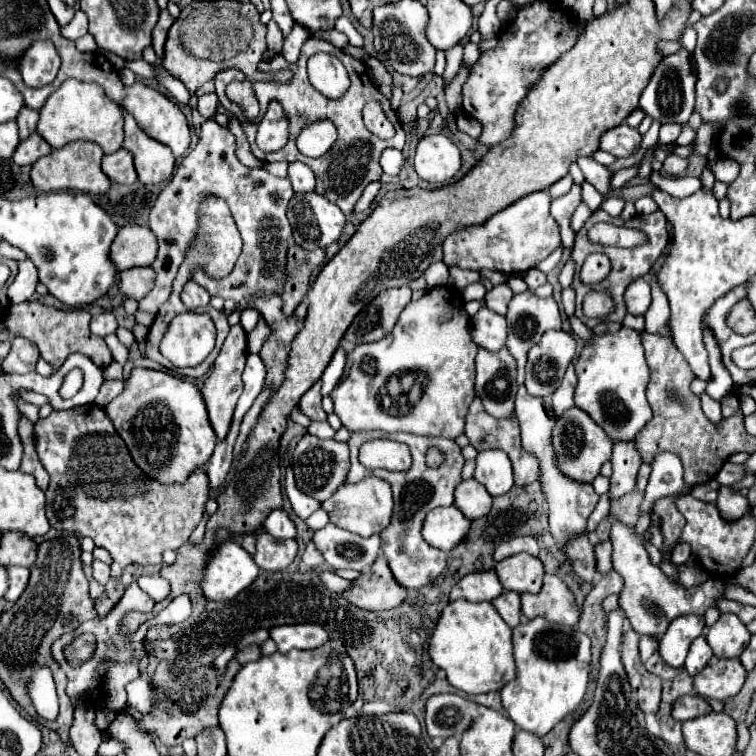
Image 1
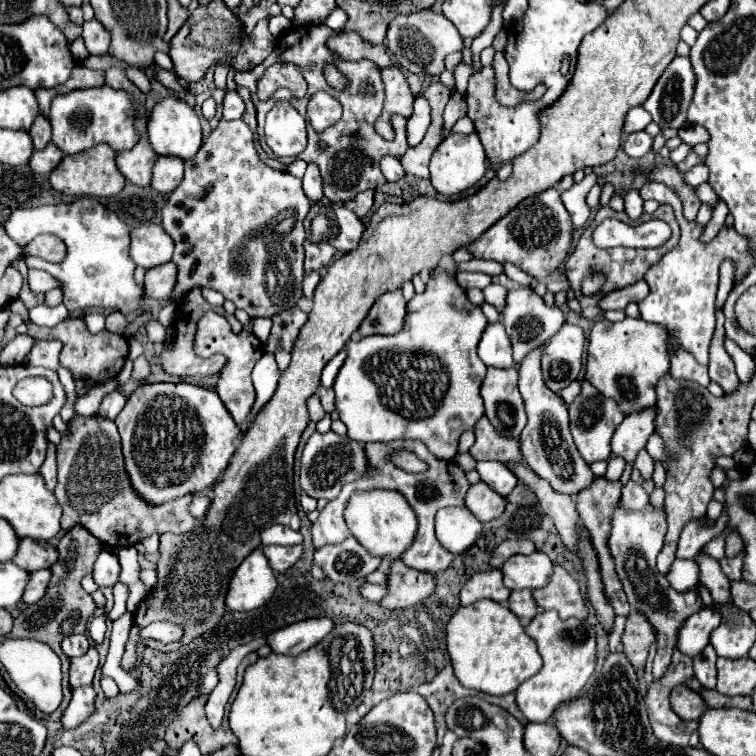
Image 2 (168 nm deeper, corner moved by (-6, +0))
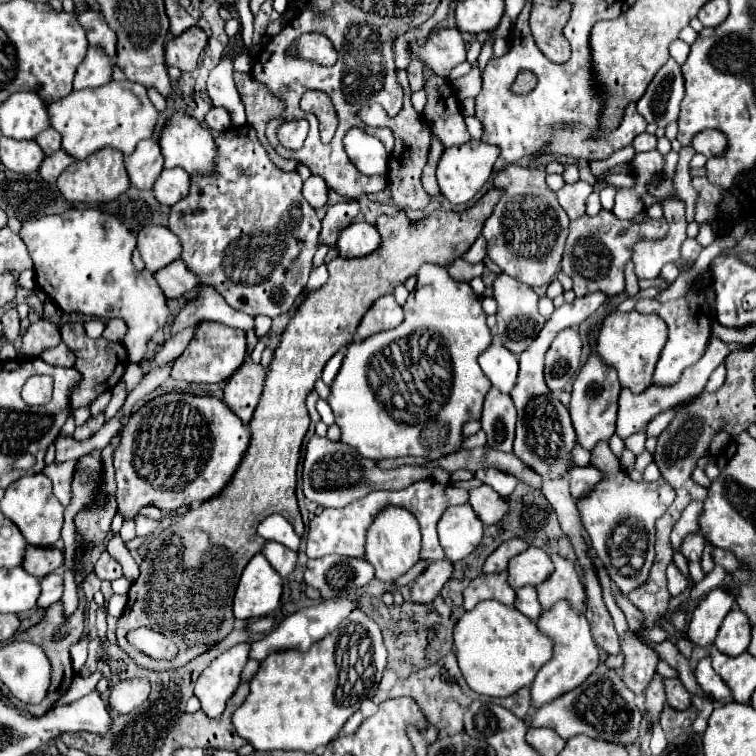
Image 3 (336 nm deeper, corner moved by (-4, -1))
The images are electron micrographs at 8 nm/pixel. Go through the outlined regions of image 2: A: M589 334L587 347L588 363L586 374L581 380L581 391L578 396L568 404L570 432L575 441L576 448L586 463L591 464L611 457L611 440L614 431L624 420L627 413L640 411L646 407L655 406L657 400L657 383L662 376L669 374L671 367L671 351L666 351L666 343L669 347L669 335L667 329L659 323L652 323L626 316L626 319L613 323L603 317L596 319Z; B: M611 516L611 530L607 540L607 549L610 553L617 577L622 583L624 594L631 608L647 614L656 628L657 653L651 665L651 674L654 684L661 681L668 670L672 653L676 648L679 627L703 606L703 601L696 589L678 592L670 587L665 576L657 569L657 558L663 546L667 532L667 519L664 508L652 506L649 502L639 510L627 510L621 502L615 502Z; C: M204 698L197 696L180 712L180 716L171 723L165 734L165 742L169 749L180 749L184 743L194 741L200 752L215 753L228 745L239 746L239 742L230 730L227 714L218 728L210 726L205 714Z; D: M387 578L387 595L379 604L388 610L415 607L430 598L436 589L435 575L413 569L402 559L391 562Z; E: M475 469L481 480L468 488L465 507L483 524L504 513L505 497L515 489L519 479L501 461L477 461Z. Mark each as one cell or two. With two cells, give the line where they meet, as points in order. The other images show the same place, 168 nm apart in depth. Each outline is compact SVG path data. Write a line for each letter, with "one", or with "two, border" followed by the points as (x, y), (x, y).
A: two, border (584, 379), (589, 380), (605, 396), (612, 397), (619, 408), (625, 413)
B: one
C: one
D: one
E: two, border (481, 480), (493, 490), (504, 497)

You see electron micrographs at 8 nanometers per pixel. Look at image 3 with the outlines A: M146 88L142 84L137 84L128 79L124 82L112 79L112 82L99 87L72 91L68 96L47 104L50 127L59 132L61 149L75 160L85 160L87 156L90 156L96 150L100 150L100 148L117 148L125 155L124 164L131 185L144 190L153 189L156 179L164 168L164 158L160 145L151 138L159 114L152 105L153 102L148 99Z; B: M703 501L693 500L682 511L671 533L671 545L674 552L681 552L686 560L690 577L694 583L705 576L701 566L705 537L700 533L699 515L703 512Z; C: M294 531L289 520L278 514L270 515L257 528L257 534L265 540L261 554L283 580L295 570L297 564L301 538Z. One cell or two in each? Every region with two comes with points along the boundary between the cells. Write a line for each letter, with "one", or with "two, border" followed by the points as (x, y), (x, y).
A: two, border (150, 138), (142, 139), (132, 151), (125, 155)
B: two, border (699, 532), (689, 534), (682, 541), (681, 551)
C: two, border (265, 541), (277, 541), (296, 551)

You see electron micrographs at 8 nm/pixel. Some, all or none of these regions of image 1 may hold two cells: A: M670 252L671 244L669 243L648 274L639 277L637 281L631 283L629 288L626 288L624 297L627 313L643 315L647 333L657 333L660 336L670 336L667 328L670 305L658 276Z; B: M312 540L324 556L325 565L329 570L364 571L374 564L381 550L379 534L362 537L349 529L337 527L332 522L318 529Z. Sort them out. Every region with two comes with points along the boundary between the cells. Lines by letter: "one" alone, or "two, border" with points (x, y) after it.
A: two, border (645, 276), (650, 287), (650, 304), (644, 315)
B: one

